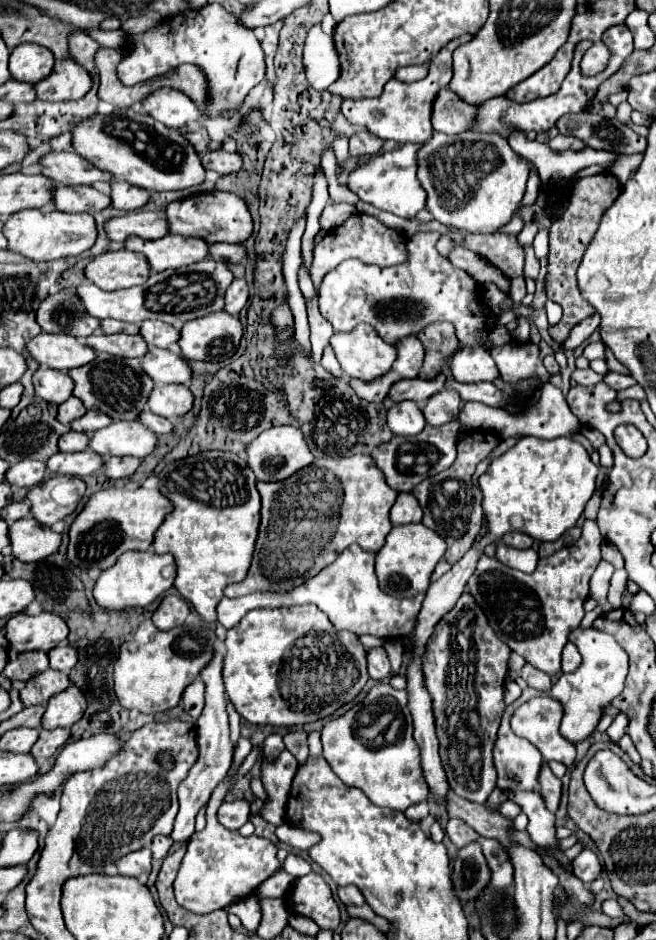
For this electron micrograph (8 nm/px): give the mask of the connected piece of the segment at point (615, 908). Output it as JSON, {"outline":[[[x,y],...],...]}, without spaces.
{"outline":[[[610,899],[602,904],[601,911],[611,918],[624,918],[624,913],[616,900]]]}

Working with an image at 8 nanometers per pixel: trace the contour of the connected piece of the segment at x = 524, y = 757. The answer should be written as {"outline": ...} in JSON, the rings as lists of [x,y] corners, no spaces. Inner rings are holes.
{"outline":[[[525,687],[521,697],[507,705],[505,713],[503,713],[503,719],[501,719],[501,727],[499,727],[499,735],[497,735],[497,743],[495,743],[495,749],[493,749],[493,759],[495,759],[495,767],[497,767],[497,773],[499,773],[499,779],[497,779],[497,787],[503,789],[503,791],[517,791],[517,789],[523,789],[523,791],[531,791],[537,787],[537,777],[539,777],[539,769],[543,765],[543,757],[541,753],[527,741],[527,739],[521,739],[521,737],[515,735],[509,727],[509,719],[513,715],[513,711],[523,705],[525,701],[529,701],[531,697],[537,697],[541,695],[537,689],[531,689],[531,687]]]}

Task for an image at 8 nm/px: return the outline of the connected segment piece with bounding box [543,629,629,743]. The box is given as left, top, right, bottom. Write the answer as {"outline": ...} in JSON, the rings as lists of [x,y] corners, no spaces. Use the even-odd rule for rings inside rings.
{"outline":[[[575,629],[569,635],[569,641],[577,645],[583,661],[577,671],[563,673],[559,677],[559,681],[553,683],[553,687],[543,695],[559,699],[563,703],[565,715],[561,721],[561,735],[567,737],[571,743],[579,743],[593,733],[595,725],[601,719],[601,709],[605,705],[609,705],[611,699],[617,697],[617,693],[623,689],[623,681],[625,681],[627,669],[629,669],[629,657],[617,645],[617,641],[603,631]]]}

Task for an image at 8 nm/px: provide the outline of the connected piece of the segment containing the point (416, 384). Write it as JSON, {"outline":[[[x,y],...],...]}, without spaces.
{"outline":[[[437,375],[433,381],[403,379],[403,381],[397,381],[395,385],[391,385],[391,389],[387,393],[387,399],[395,401],[395,403],[401,403],[401,401],[409,399],[409,401],[415,401],[419,407],[423,407],[425,401],[433,393],[443,389],[443,383],[445,383],[445,375]]]}

